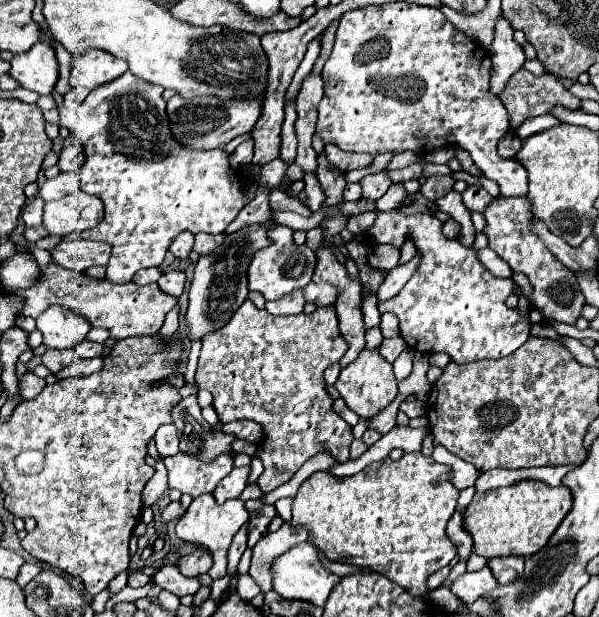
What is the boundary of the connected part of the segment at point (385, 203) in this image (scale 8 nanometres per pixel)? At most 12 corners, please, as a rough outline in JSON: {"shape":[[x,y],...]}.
{"shape":[[401,183],[392,184],[376,201],[383,212],[402,205],[408,193]]}

